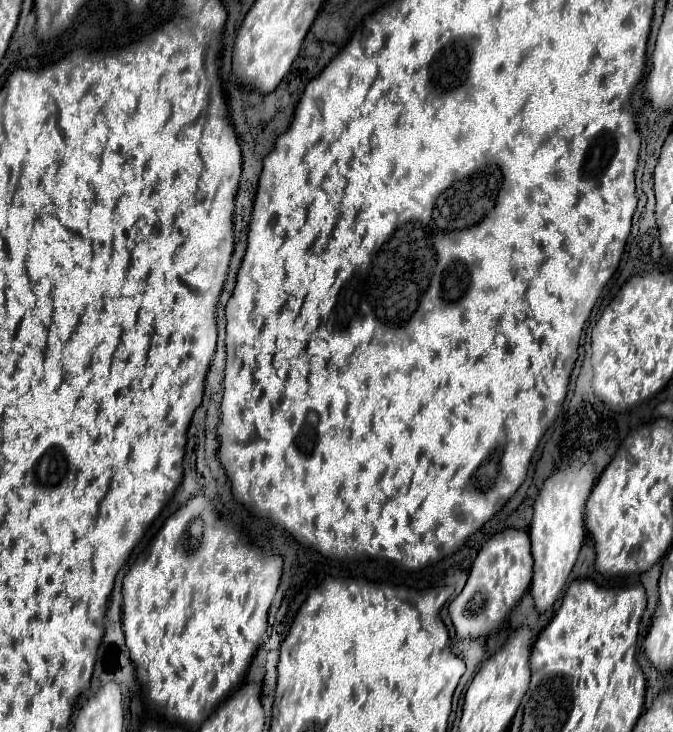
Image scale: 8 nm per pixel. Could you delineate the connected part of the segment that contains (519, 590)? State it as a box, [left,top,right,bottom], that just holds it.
[448,529,532,641]

